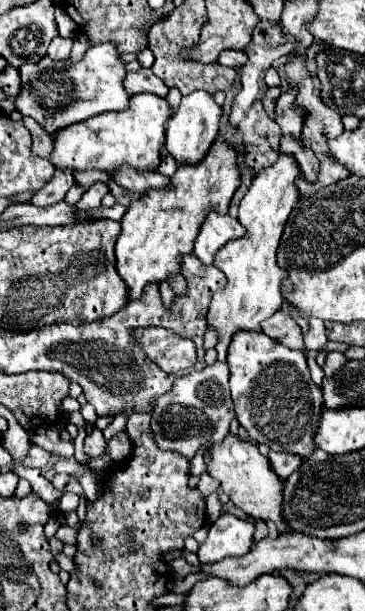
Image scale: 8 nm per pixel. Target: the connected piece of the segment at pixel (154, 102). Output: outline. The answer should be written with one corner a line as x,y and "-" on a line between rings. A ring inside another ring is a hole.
154,94
130,96
128,110
98,114
76,126
68,126
54,138
52,164
56,168
76,170
104,170
112,172
122,164
130,164
138,170
156,170
162,162
160,150
164,148
164,126
172,116
172,106
166,98

